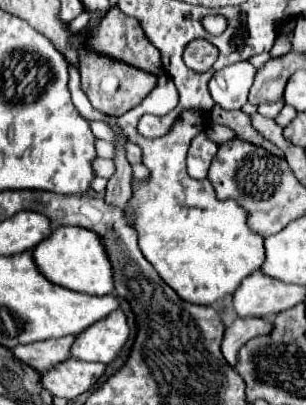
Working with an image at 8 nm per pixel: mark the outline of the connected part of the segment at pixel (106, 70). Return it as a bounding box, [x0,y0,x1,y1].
[80,47,158,115]

